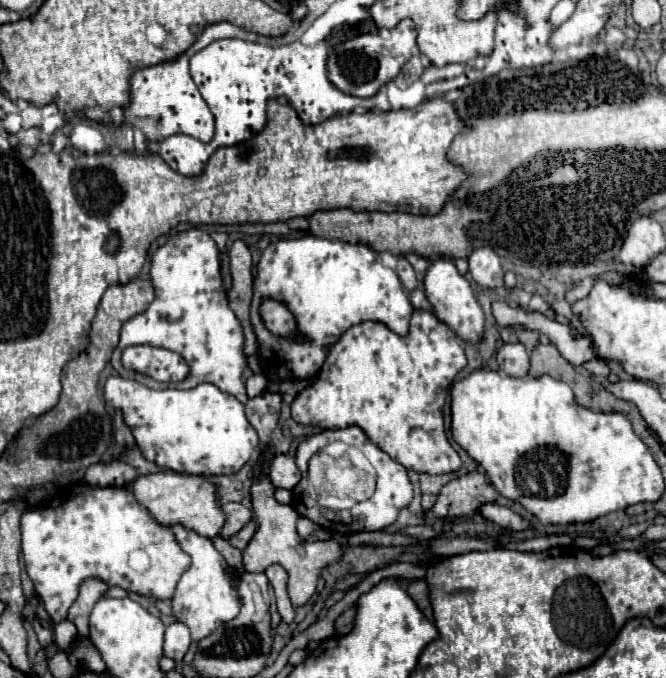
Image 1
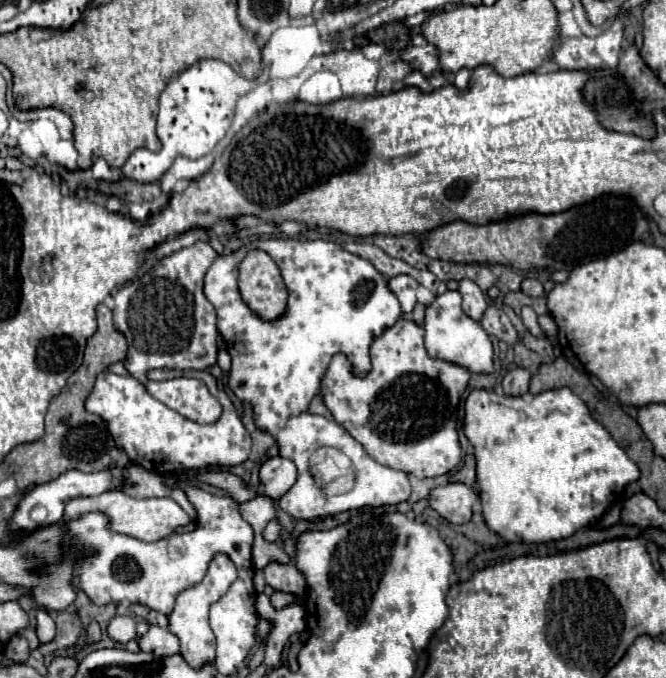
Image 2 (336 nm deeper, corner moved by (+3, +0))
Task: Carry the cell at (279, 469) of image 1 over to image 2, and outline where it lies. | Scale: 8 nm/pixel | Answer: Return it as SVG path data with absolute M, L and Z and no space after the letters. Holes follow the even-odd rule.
M273 457L261 465L259 479L263 483L263 493L277 501L281 495L285 495L293 487L297 479L297 467L291 459Z

